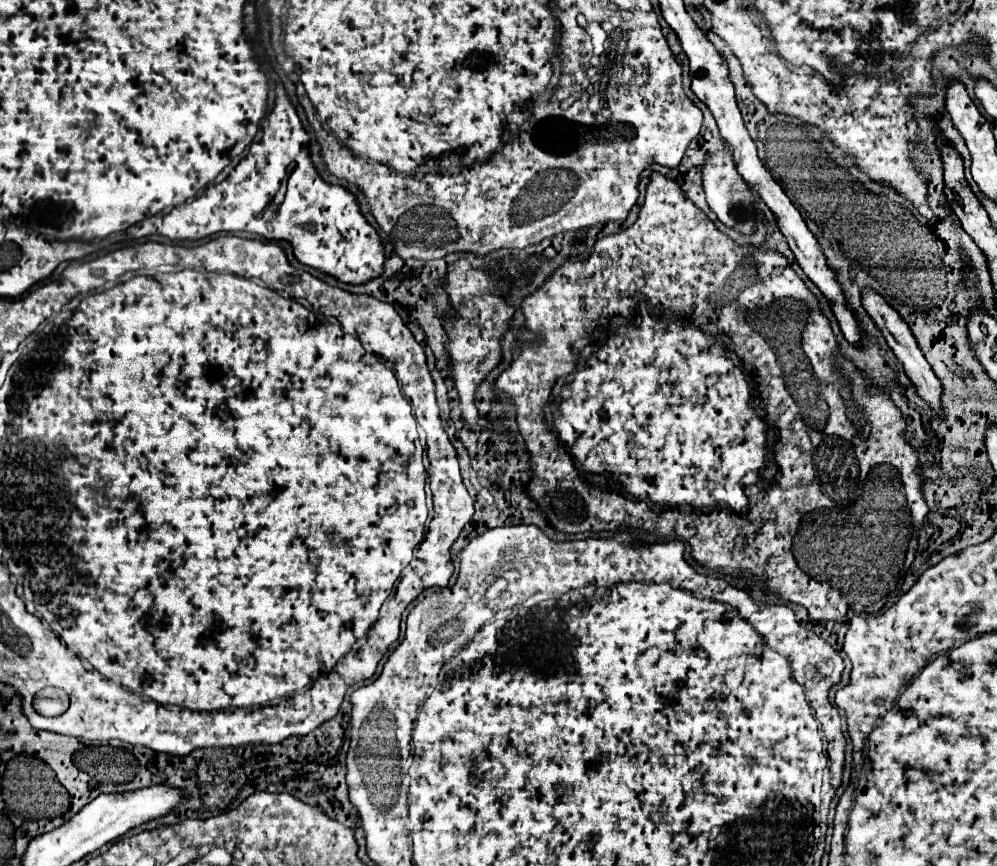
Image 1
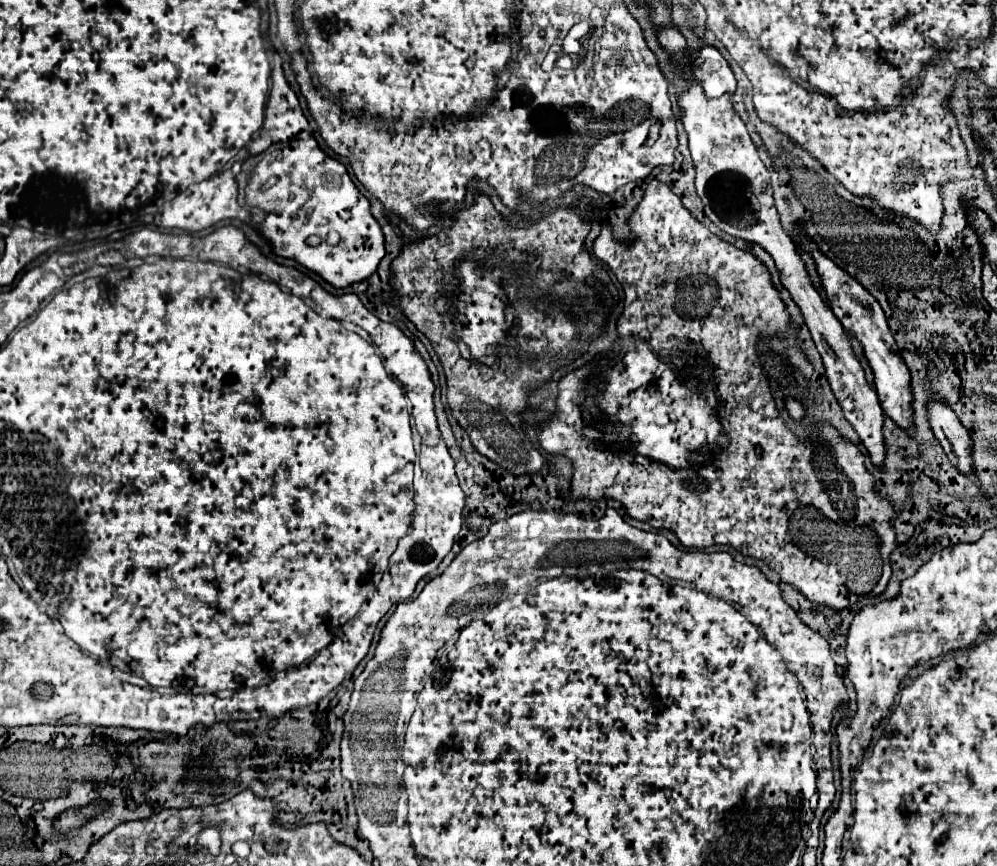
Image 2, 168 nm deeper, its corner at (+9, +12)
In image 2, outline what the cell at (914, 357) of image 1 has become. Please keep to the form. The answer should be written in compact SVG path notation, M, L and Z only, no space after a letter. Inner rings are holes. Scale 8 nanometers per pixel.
M941 401L929 403L927 411L929 411L931 429L935 437L939 439L943 451L947 453L949 461L953 463L953 467L963 475L973 475L975 473L971 465L973 441L969 431L961 425L957 415Z

